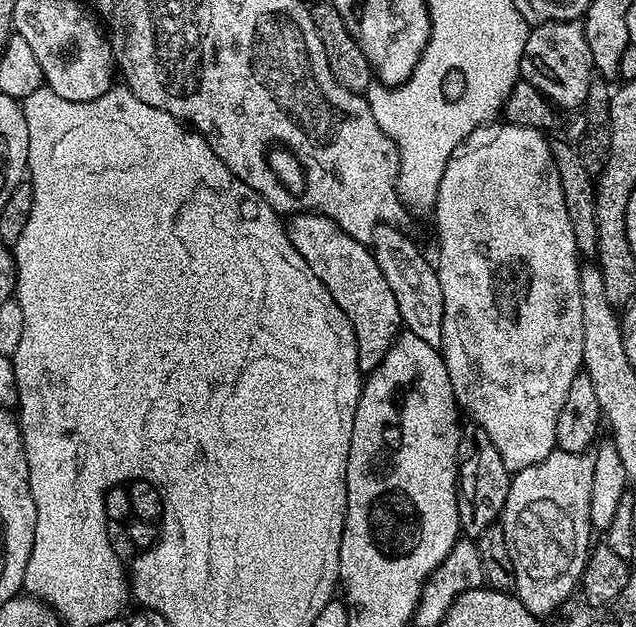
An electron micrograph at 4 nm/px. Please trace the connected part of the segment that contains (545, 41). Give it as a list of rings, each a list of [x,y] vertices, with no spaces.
[[[580,19],[552,20],[530,27],[527,46],[523,46],[520,79],[531,82],[558,109],[580,109],[595,79],[584,23]]]

